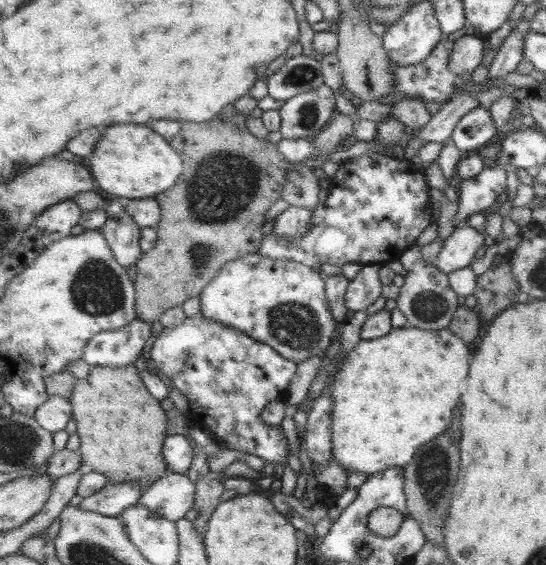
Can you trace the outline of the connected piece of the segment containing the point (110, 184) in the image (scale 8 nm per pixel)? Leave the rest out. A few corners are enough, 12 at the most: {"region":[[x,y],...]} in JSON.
{"region":[[149,124],[109,127],[92,164],[118,198],[174,188],[186,161]]}

